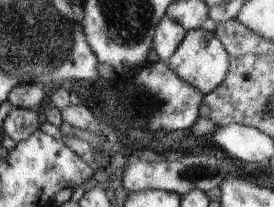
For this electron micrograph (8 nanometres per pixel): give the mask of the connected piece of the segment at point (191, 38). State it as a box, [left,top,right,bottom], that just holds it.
[167,29,231,96]

